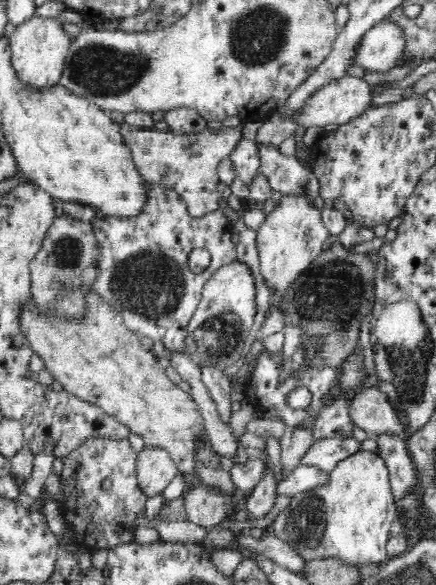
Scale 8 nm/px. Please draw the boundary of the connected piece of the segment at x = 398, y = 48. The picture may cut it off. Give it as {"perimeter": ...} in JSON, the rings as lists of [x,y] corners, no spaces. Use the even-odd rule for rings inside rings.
{"perimeter":[[[388,19],[366,33],[357,63],[371,71],[388,72],[403,63],[406,47],[408,38],[404,26]]]}

